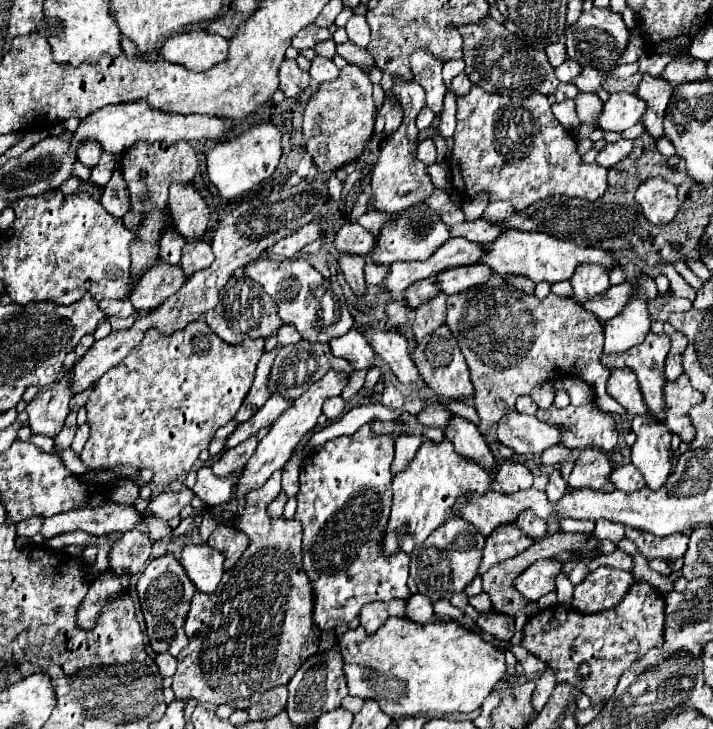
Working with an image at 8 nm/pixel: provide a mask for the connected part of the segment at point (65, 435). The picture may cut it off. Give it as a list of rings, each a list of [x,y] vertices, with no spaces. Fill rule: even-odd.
[[[63,427],[63,431],[53,439],[53,455],[61,455],[65,449],[69,449],[73,437],[75,437],[75,429]]]

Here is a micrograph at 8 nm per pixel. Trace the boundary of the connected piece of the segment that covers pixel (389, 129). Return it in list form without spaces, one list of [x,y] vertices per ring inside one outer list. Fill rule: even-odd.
[[[385,101],[385,105],[379,109],[379,115],[385,119],[385,129],[383,133],[395,133],[397,127],[401,125],[401,117],[403,117],[403,111],[401,111],[401,105],[393,103],[393,101]]]

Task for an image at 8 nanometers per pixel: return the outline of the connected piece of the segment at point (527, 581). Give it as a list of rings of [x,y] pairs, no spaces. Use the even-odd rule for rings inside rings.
[[[541,559],[539,563],[533,563],[527,571],[523,571],[515,587],[519,587],[519,593],[527,597],[529,601],[537,601],[551,589],[555,589],[555,579],[561,573],[561,561],[557,559]]]

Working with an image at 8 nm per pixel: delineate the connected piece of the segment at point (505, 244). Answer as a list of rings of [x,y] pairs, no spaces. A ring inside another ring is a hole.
[[[509,229],[503,235],[499,235],[493,243],[487,243],[487,255],[481,259],[481,263],[489,265],[493,273],[497,275],[523,275],[531,279],[533,283],[559,283],[571,279],[575,269],[579,265],[601,265],[607,271],[615,269],[615,259],[609,251],[603,249],[593,249],[593,247],[579,247],[571,241],[561,241],[555,239],[547,233],[531,233],[531,231],[515,231]]]

